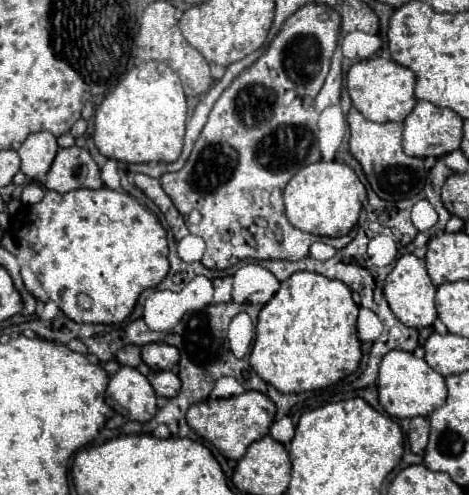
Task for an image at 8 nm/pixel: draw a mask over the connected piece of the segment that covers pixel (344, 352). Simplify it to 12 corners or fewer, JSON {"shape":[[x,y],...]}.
{"shape":[[295,272],[259,312],[251,368],[279,392],[361,362],[341,280]]}

